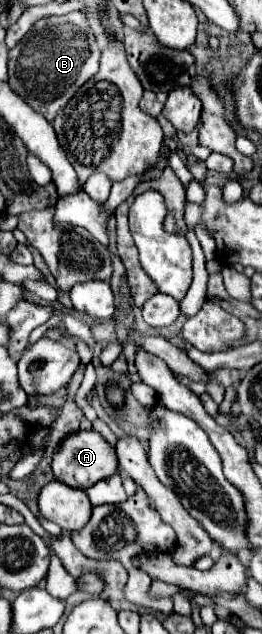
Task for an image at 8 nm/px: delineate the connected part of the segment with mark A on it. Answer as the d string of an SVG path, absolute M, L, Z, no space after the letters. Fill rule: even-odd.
M79 429L79 431L71 433L69 437L65 437L61 441L61 445L55 449L51 467L53 467L53 475L57 481L61 481L73 489L87 489L101 479L113 477L119 469L119 461L117 461L117 453L115 453L113 445L107 443L101 433L97 433L95 429L87 429L87 431Z

